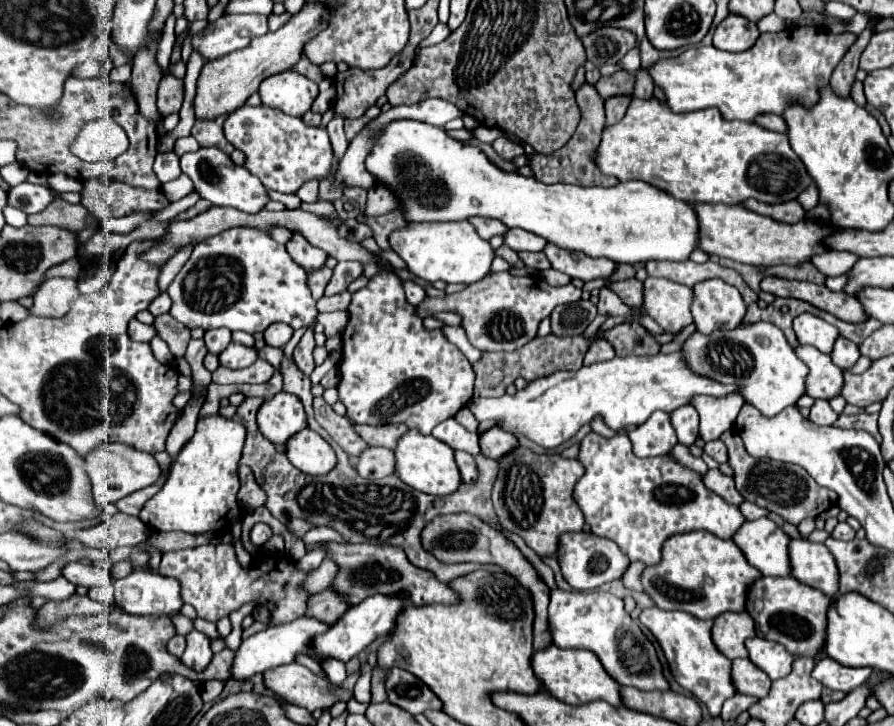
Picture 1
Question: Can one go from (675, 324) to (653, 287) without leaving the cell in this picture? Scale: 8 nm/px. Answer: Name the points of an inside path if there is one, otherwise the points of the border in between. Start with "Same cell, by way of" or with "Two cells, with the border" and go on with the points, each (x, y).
Same cell, by way of (672, 303)

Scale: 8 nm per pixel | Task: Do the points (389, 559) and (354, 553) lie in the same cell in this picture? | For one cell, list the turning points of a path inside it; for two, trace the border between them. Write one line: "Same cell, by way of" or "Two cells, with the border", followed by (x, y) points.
Same cell, by way of (371, 557)

